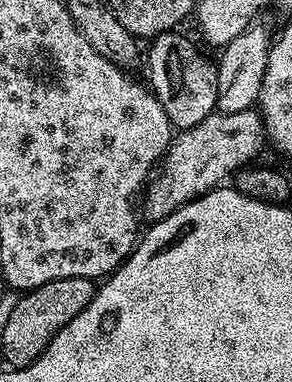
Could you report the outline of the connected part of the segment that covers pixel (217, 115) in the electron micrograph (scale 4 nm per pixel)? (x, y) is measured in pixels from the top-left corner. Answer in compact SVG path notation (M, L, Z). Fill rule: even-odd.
M256 107L238 110L235 113L213 111L209 117L194 128L178 131L165 154L165 173L147 184L149 197L145 200L145 216L152 222L159 222L176 208L184 208L195 198L212 192L224 185L225 180L238 170L252 165L253 160L267 148L265 123Z

